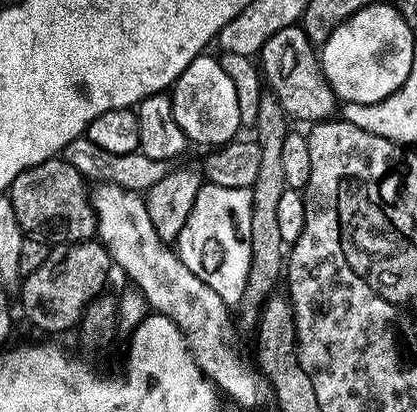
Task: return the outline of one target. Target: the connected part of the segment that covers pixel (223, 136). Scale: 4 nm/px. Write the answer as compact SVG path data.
M202 55L191 63L191 67L176 81L170 97L175 121L187 135L190 144L214 149L233 144L240 136L239 131L243 129L244 121L235 83L227 71L223 70L220 60L216 56L209 56Z

